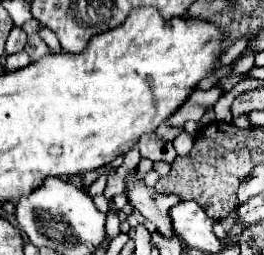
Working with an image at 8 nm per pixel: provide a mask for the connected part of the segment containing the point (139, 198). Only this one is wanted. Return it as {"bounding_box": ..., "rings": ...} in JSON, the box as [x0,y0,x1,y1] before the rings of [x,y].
{"bounding_box":[126,173,180,239],"rings":[[[130,173],[126,177],[126,195],[134,209],[140,211],[146,221],[154,223],[164,237],[176,239],[176,233],[172,231],[172,223],[168,219],[168,209],[180,201],[176,195],[162,195],[156,189],[146,187],[142,179],[136,179],[136,173]]]}

